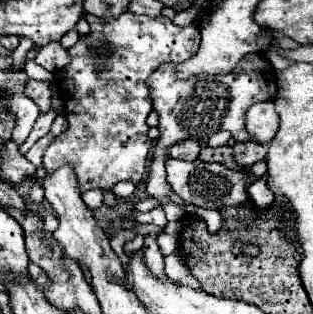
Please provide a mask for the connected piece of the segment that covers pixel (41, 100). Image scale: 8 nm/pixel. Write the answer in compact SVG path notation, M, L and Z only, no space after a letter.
M28 80L24 94L34 100L34 104L40 108L40 114L46 114L50 110L50 86L46 82Z

